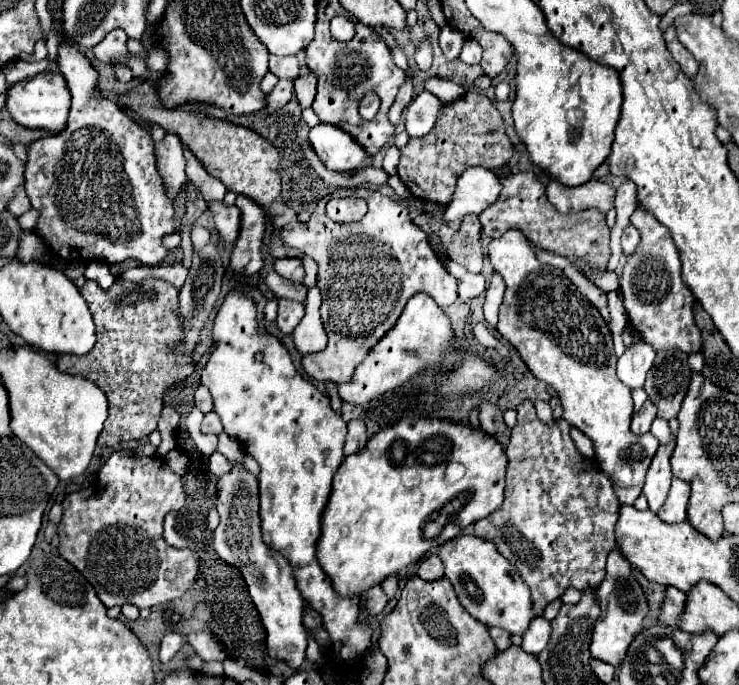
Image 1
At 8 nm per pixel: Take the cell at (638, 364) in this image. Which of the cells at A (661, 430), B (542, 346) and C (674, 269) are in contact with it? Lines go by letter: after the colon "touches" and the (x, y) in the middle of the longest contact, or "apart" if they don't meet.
A: apart
B: touches (619, 377)
C: touches (649, 345)

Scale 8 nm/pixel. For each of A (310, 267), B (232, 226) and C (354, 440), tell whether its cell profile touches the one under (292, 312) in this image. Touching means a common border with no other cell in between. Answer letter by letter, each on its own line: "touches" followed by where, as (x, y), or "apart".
A: apart
B: apart
C: apart

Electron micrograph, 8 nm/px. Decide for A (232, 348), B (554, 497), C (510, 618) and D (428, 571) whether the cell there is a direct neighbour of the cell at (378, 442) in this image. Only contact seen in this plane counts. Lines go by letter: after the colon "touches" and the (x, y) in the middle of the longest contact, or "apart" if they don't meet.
A: touches (320, 536)
B: touches (503, 491)
C: touches (446, 541)
D: touches (427, 554)

